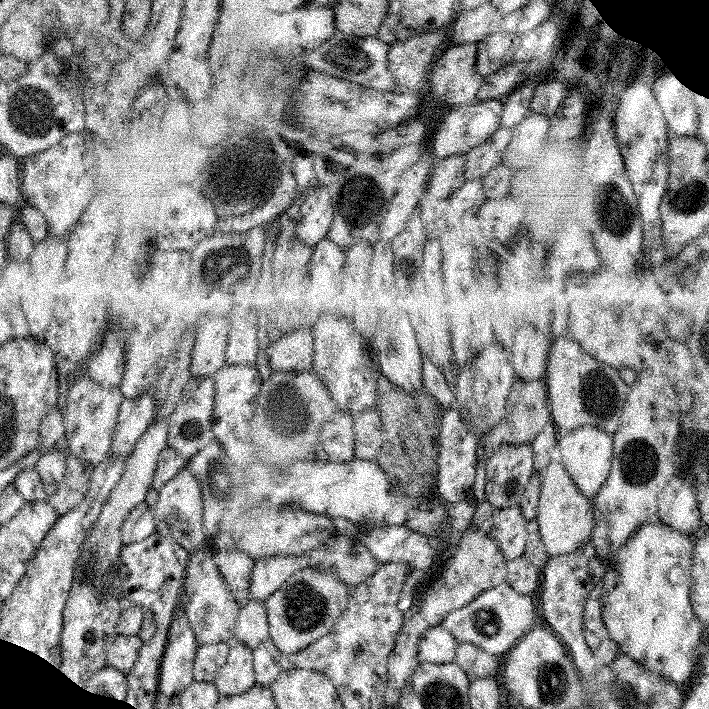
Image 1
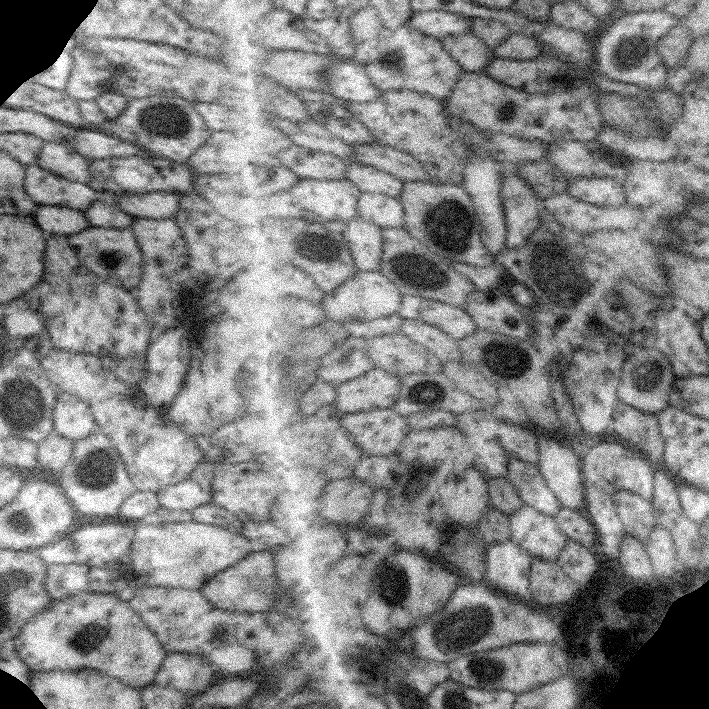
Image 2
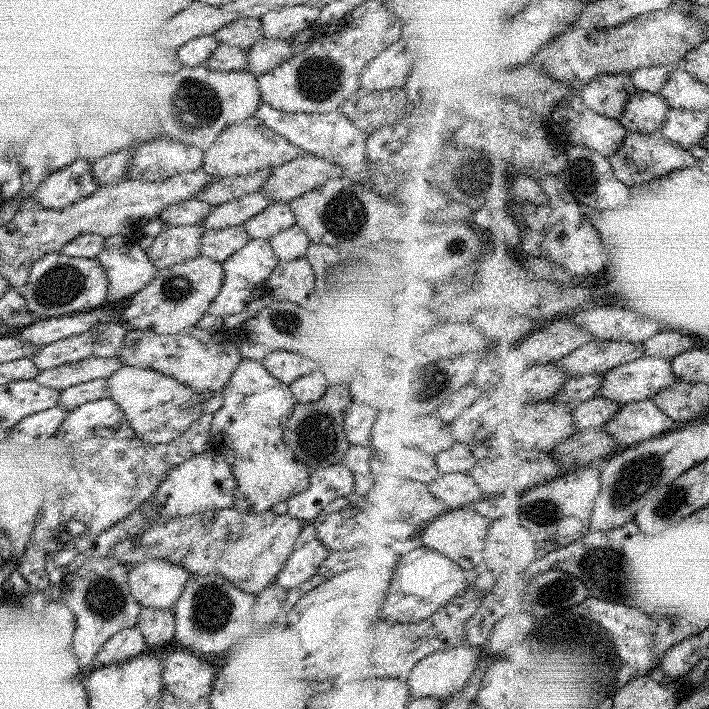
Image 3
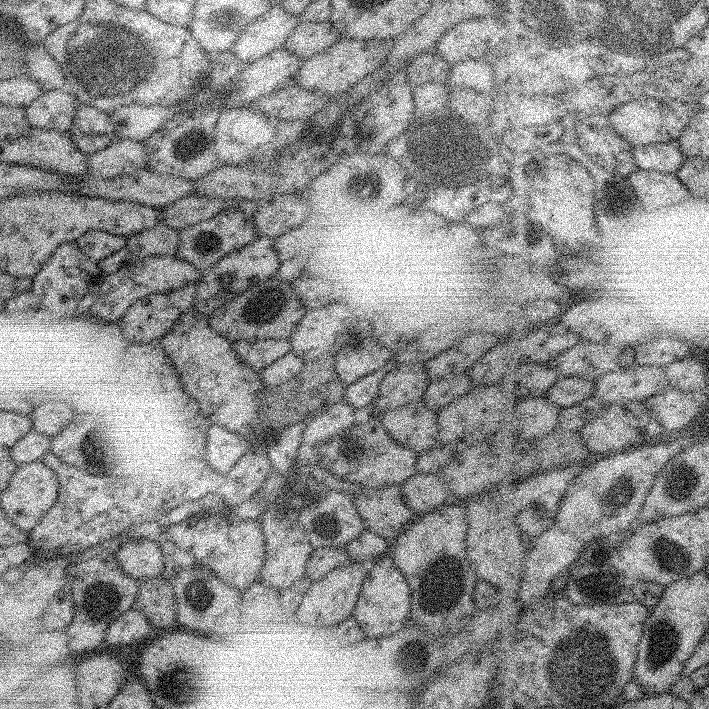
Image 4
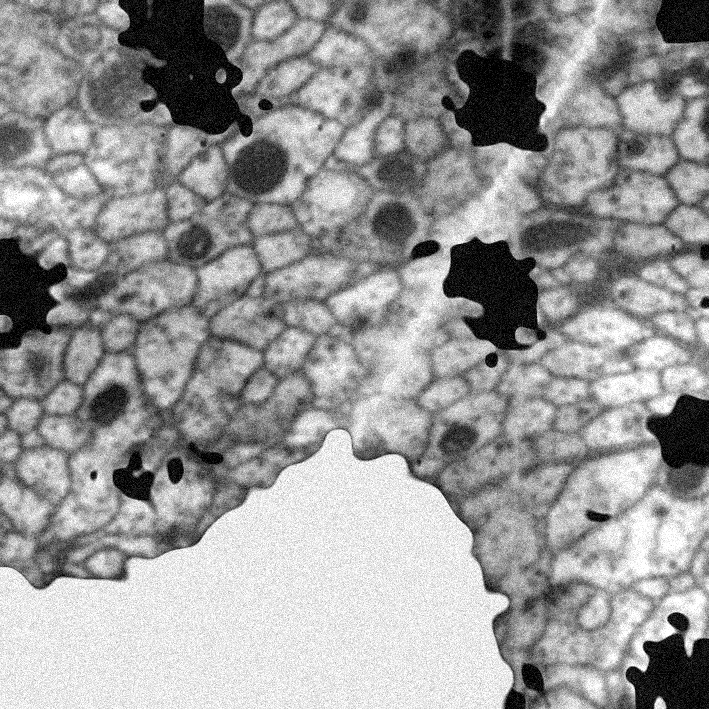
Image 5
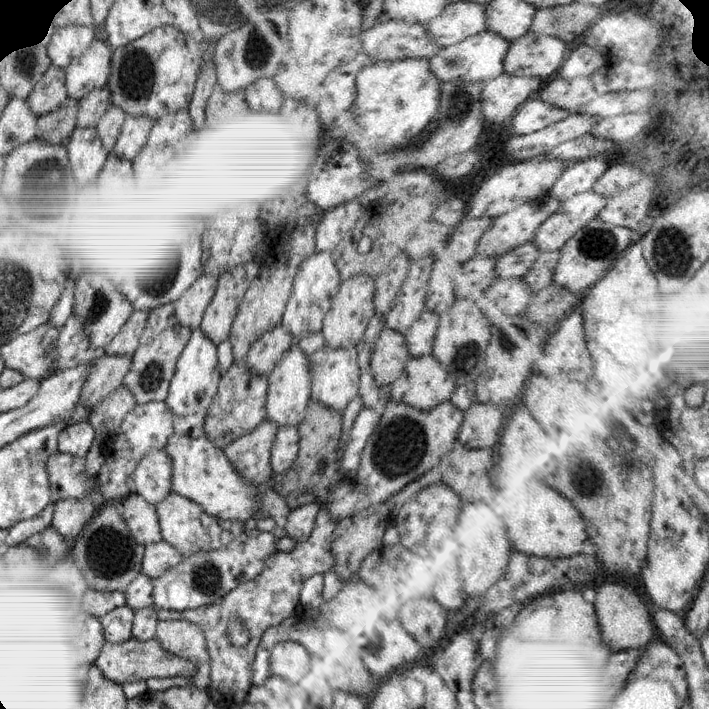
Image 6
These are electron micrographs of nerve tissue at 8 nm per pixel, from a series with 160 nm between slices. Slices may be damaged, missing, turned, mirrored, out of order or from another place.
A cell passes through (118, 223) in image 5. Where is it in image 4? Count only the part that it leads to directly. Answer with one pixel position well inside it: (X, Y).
(190, 212)

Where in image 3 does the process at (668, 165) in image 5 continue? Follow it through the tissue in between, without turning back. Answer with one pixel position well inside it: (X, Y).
(648, 112)

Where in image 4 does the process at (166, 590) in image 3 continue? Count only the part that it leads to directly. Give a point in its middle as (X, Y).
(142, 560)

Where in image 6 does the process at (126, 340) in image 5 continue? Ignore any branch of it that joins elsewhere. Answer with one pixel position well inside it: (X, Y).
(153, 480)

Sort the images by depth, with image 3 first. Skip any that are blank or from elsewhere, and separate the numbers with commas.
3, 2, 1, 4, 6, 5

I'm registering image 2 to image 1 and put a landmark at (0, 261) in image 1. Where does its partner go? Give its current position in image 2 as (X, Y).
(491, 12)

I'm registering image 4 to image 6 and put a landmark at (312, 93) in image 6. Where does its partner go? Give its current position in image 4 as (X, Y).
(510, 119)

